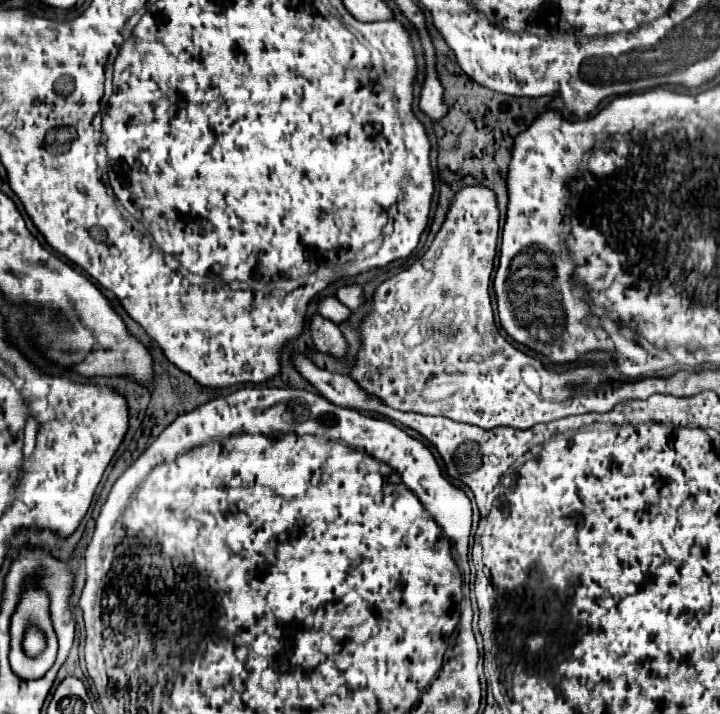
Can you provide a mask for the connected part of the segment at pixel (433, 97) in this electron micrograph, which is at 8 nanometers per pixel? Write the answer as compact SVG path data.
M433 64L427 66L427 80L423 84L423 90L421 90L421 110L431 116L433 120L443 120L449 112L445 100L443 100L443 84L439 80L439 74L435 70Z

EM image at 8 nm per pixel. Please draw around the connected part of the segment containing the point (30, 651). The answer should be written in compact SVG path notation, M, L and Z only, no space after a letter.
M35 624L27 626L25 636L23 636L23 650L25 650L25 654L27 656L37 656L37 654L41 654L45 650L45 646L47 646L45 634Z

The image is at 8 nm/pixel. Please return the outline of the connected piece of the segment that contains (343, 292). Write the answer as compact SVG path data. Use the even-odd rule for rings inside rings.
M343 286L343 288L339 288L337 298L351 310L357 310L359 306L365 304L365 296L363 296L363 290L359 286Z

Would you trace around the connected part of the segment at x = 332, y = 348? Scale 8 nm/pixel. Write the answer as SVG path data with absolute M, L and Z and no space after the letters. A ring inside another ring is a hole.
M313 316L311 320L311 336L315 342L315 348L323 354L331 354L335 358L345 358L349 352L347 340L343 336L343 332L339 330L339 326L323 316Z

